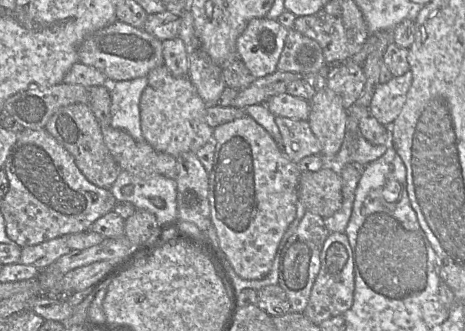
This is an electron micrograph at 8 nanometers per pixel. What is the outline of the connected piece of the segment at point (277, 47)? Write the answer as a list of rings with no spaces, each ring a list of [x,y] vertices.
[[[254,18],[236,41],[240,59],[255,77],[264,77],[277,70],[289,29],[278,20]]]

